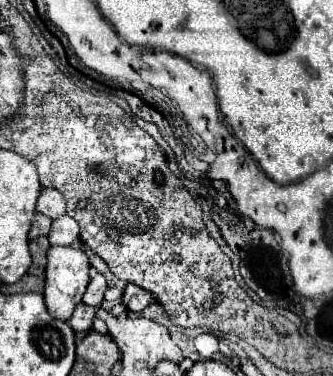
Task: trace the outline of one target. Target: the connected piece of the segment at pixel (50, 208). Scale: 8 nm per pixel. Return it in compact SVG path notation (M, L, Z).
M43 188L39 200L37 200L37 212L49 216L49 218L61 218L65 214L65 198L61 192L53 188Z

